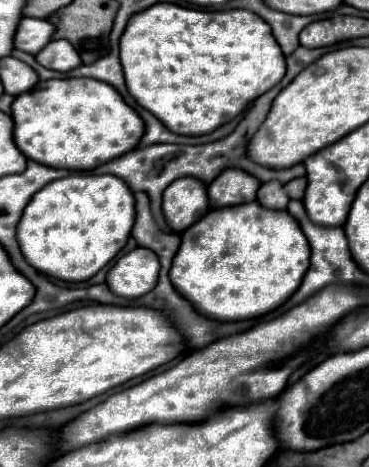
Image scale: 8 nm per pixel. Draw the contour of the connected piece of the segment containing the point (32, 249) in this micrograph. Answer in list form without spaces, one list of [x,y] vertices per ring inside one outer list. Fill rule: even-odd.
[[[68,175],[38,191],[16,227],[24,259],[44,275],[80,283],[94,277],[126,245],[134,223],[134,195],[114,175]]]

